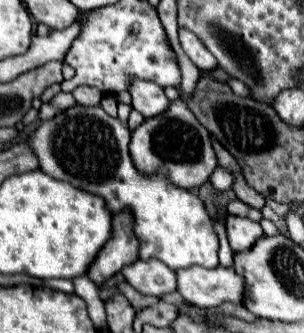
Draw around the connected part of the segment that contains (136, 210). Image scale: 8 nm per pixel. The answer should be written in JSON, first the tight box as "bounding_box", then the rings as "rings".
{"bounding_box":[29,106,219,270],"rings":[[[73,106],[61,116],[41,122],[29,144],[37,150],[41,170],[51,178],[101,196],[113,214],[125,208],[133,212],[141,260],[157,258],[171,270],[191,266],[217,268],[219,238],[203,200],[189,190],[173,186],[163,176],[145,176],[135,170],[127,150],[129,138],[129,128],[105,114],[101,106]]]}

